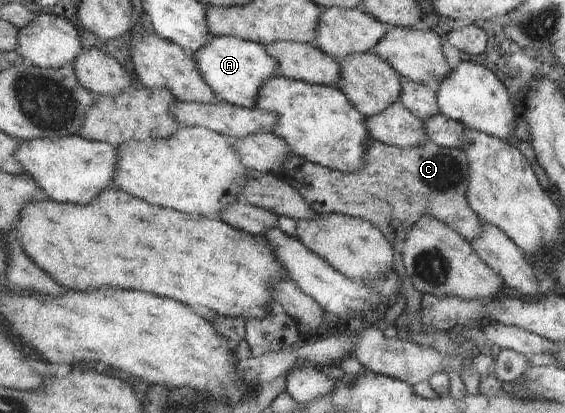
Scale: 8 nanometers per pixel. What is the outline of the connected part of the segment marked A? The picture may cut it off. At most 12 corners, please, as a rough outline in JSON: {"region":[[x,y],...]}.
{"region":[[212,36],[193,55],[219,98],[256,108],[278,73],[262,43]]}

